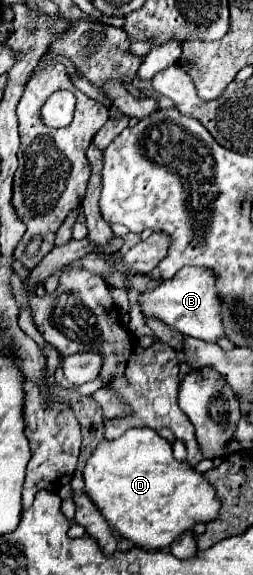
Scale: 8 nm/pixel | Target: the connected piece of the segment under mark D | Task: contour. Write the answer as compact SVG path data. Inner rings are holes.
M130 428L116 440L102 440L84 466L84 492L120 538L146 550L162 550L170 546L184 530L192 530L196 522L206 524L214 520L220 510L216 490L190 464L178 462L172 456L172 446L152 428Z

